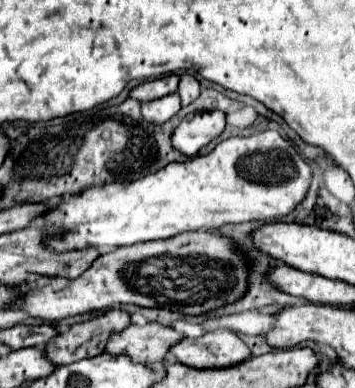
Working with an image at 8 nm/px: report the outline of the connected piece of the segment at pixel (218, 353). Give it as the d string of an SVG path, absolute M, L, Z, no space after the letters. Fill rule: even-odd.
M215 329L215 331L209 331L205 333L203 337L197 337L197 339L181 339L179 343L175 343L175 347L171 347L169 351L171 355L177 357L177 361L189 365L189 367L195 367L195 369L213 369L213 367L229 367L229 365L235 365L235 363L241 363L245 361L251 351L247 349L247 345L233 333L233 331L227 331L227 329Z

